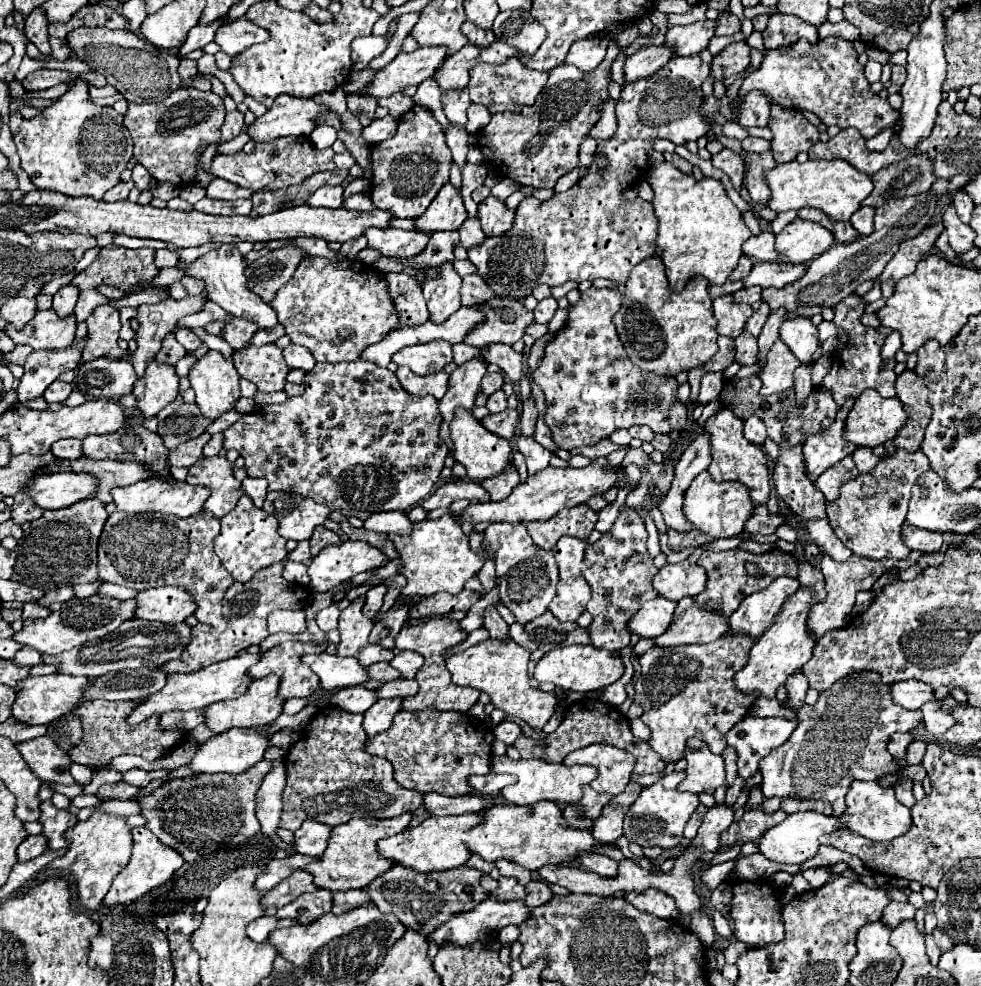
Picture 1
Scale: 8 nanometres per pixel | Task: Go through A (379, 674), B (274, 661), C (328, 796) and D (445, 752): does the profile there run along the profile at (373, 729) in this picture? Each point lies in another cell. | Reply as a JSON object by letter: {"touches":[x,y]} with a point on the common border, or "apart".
{"A":"apart","B":"apart","C":{"touches":[363,727]},"D":{"touches":[392,719]}}

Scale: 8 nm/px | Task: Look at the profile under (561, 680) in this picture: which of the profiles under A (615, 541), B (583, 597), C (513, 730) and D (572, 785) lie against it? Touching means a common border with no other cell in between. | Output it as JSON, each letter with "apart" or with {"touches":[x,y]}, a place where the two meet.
{"A":{"touches":[600,648]},"B":"apart","C":"apart","D":"apart"}

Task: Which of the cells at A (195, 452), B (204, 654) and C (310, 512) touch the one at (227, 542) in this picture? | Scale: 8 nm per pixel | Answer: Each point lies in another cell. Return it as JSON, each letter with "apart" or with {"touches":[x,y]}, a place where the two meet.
{"A":"apart","B":{"touches":[258,571]},"C":{"touches":[277,522]}}

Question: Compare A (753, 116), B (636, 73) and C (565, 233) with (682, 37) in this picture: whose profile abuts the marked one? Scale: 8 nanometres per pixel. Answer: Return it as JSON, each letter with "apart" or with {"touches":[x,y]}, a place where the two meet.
{"A":"apart","B":{"touches":[669,48]},"C":{"touches":[684,56]}}

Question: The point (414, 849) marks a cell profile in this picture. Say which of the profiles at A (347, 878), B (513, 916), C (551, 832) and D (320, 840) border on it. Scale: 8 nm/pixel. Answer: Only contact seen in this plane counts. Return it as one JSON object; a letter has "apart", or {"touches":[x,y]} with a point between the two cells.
{"A":{"touches":[384,838]},"B":"apart","C":{"touches":[477,823]},"D":"apart"}

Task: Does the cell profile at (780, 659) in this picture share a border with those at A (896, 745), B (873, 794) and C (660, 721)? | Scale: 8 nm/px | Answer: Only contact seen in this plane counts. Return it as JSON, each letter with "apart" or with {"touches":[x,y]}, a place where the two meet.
{"A":"apart","B":"apart","C":{"touches":[742,668]}}

